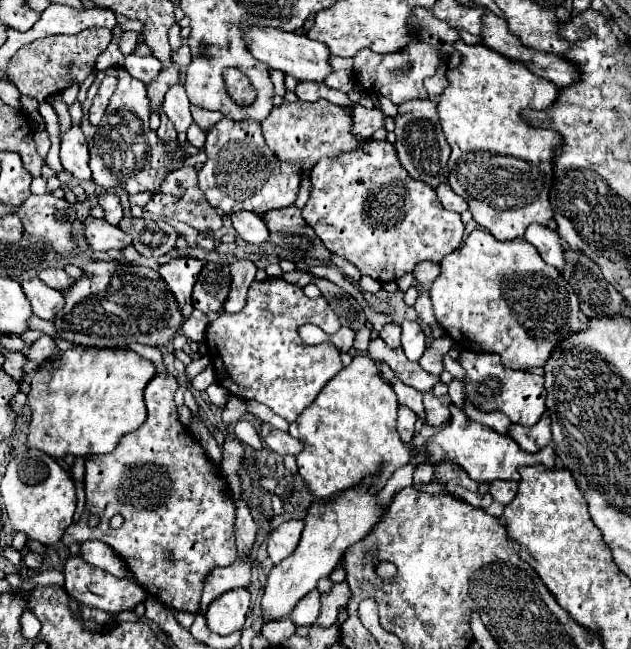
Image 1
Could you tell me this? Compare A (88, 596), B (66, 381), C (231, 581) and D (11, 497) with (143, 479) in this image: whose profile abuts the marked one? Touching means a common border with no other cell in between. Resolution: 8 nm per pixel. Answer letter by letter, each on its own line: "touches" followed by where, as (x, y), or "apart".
A: touches (141, 587)
B: touches (136, 427)
C: touches (207, 576)
D: touches (64, 532)

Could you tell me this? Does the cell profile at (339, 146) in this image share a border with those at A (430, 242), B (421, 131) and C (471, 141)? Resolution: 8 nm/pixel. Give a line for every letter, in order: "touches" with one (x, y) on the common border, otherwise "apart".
A: touches (336, 157)
B: apart
C: apart

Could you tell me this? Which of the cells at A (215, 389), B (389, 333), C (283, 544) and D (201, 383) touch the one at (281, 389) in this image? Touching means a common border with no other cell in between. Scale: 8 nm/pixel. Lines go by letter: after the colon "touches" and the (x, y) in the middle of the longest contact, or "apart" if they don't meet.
A: touches (223, 386)
B: apart
C: apart
D: touches (214, 371)

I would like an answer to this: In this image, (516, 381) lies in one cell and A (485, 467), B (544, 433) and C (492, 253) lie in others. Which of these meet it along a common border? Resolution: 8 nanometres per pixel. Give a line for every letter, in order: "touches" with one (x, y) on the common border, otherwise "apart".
A: touches (457, 406)
B: touches (526, 426)
C: touches (496, 354)

